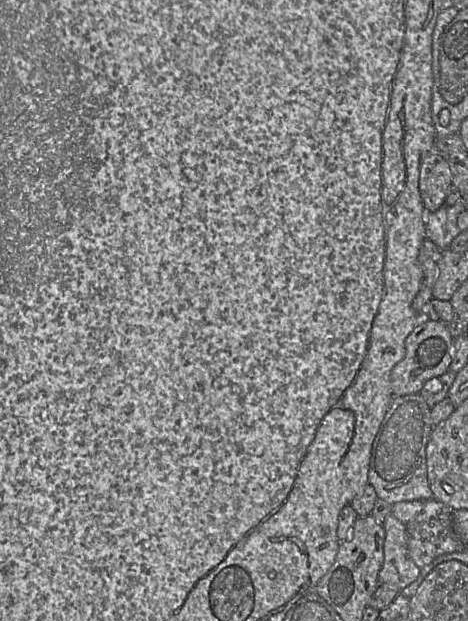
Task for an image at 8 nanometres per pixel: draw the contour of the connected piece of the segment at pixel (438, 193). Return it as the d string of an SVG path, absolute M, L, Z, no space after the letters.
M437 151L427 153L420 164L419 190L426 212L444 205L452 187L452 175L447 160Z

